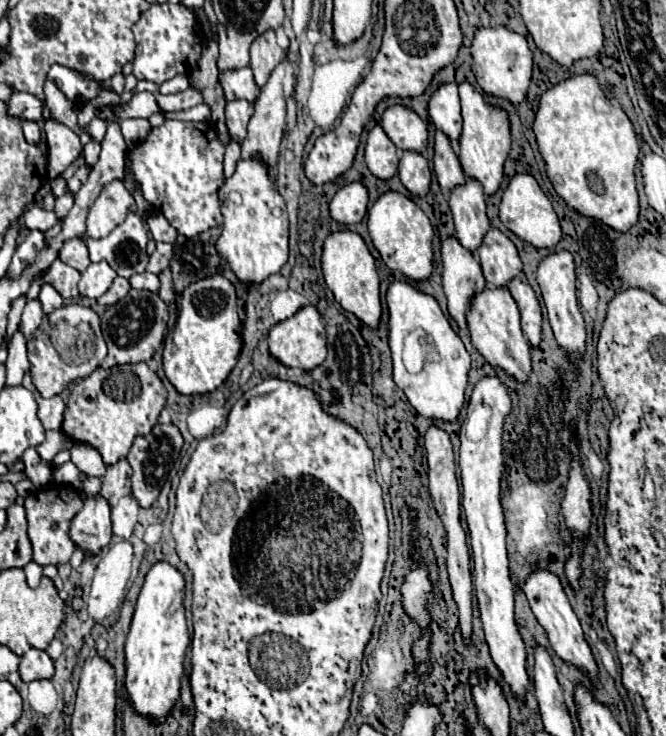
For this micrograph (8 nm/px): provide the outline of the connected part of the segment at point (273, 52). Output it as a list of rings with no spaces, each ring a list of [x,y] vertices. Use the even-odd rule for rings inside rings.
[[[267,31],[259,35],[251,45],[251,69],[255,75],[255,83],[263,87],[271,75],[271,71],[283,61],[285,51],[277,45],[275,33]]]

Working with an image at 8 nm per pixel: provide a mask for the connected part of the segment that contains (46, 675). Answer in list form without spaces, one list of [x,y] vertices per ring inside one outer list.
[[[29,649],[23,657],[21,657],[21,665],[19,665],[19,675],[25,683],[37,681],[37,679],[51,679],[55,673],[53,669],[53,659],[39,649]]]

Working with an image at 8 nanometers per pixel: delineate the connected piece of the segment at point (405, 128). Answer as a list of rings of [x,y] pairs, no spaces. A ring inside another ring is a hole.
[[[395,105],[381,117],[381,127],[401,151],[423,153],[427,149],[427,127],[415,111]]]

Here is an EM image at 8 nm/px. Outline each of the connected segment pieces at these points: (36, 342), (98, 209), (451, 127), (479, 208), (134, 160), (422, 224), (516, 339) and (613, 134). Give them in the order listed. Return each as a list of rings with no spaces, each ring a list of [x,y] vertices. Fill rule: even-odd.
[[[77,303],[55,309],[43,321],[41,329],[27,347],[31,361],[31,379],[43,397],[59,395],[71,381],[91,375],[107,356],[107,345],[98,314]]]
[[[111,181],[109,185],[103,187],[101,195],[95,199],[89,215],[87,215],[87,227],[83,237],[93,237],[101,239],[115,229],[127,217],[129,211],[135,211],[135,201],[125,189],[121,181]]]
[[[441,85],[429,101],[429,117],[433,125],[447,135],[447,139],[457,147],[461,139],[461,107],[457,85]]]
[[[467,181],[463,187],[455,187],[449,195],[449,207],[455,221],[455,237],[471,253],[477,253],[485,233],[491,229],[485,205],[483,187],[477,181]]]
[[[167,119],[163,125],[153,127],[145,141],[131,149],[131,171],[133,177],[141,183],[143,197],[165,215],[165,219],[185,237],[195,237],[211,227],[223,225],[223,215],[219,209],[217,191],[223,185],[223,153],[225,147],[219,143],[215,129],[209,123],[193,123],[193,121],[177,121]]]
[[[389,191],[381,195],[369,209],[369,233],[375,249],[391,271],[399,271],[405,279],[427,281],[433,273],[433,227],[427,215],[405,195]]]
[[[485,289],[475,295],[467,315],[473,347],[485,357],[491,367],[501,367],[515,383],[525,383],[531,375],[531,347],[521,331],[519,309],[507,289]]]
[[[575,75],[545,91],[539,101],[533,131],[547,177],[555,193],[571,209],[609,225],[617,233],[625,233],[637,223],[635,163],[639,141],[623,109],[611,105],[593,75]]]

